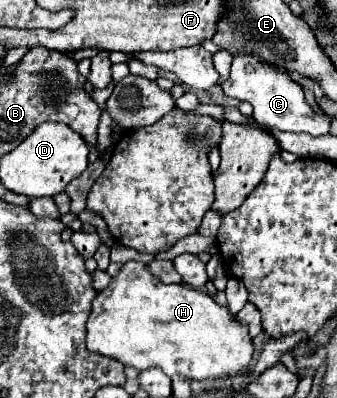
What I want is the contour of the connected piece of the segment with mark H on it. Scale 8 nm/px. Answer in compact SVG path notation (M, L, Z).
M129 260L121 266L109 286L91 302L91 314L87 318L87 348L93 354L115 358L125 366L137 370L161 368L167 376L183 374L189 382L213 382L225 374L239 374L251 366L253 342L247 326L233 320L227 308L221 308L209 294L193 290L185 284L165 284L147 270L143 262Z

